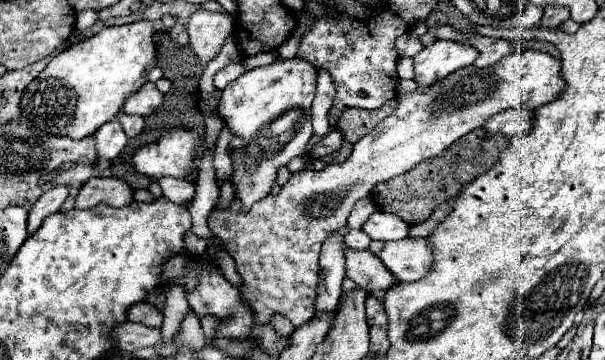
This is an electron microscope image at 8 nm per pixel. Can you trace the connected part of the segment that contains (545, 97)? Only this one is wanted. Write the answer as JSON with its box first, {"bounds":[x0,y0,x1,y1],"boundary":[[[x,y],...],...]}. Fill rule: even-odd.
{"bounds":[207,50,563,326],"boundary":[[[515,50],[491,68],[461,68],[455,74],[449,74],[445,80],[437,82],[435,86],[427,88],[425,92],[415,90],[413,94],[399,96],[399,108],[389,118],[379,122],[363,140],[359,140],[355,144],[355,150],[343,164],[331,164],[323,170],[301,170],[293,174],[279,194],[263,196],[263,200],[255,202],[249,212],[243,212],[237,198],[227,208],[213,208],[207,220],[209,230],[235,260],[237,274],[243,280],[243,284],[239,286],[241,300],[251,308],[253,322],[257,326],[263,326],[275,314],[289,318],[293,326],[301,326],[303,322],[307,322],[315,312],[321,244],[331,232],[341,230],[347,224],[347,216],[353,204],[361,198],[367,198],[375,184],[405,174],[427,158],[439,156],[457,138],[473,132],[475,128],[481,128],[489,116],[507,108],[533,112],[535,108],[553,102],[559,96],[559,90],[563,90],[559,70],[561,60],[537,50]]]}

